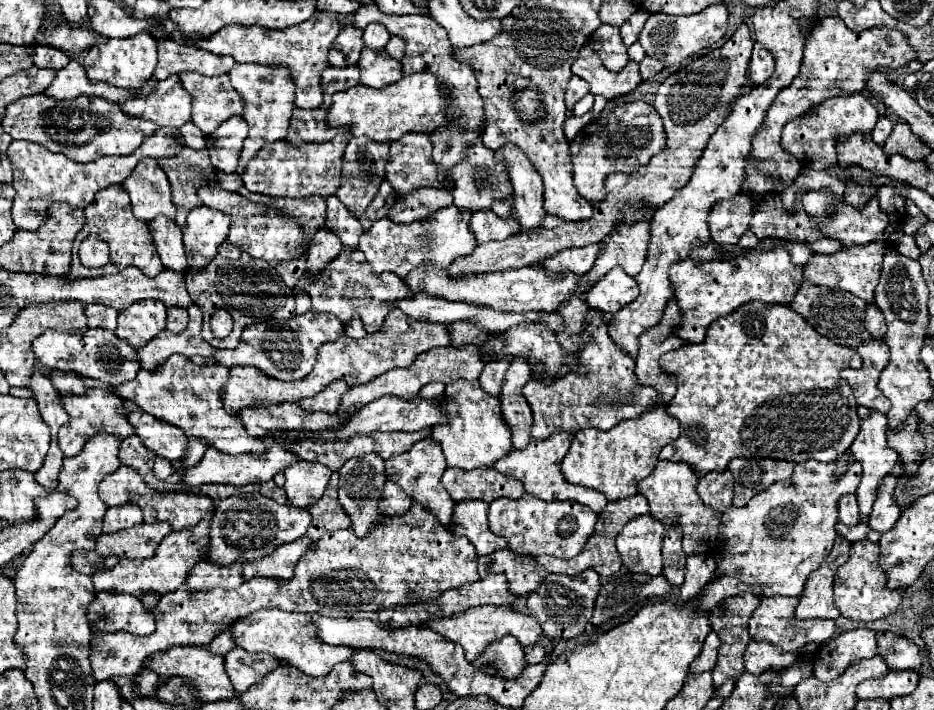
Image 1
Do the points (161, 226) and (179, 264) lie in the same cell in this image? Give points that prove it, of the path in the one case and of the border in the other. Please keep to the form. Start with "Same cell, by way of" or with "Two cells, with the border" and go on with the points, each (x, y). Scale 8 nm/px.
Same cell, by way of (162, 246)

